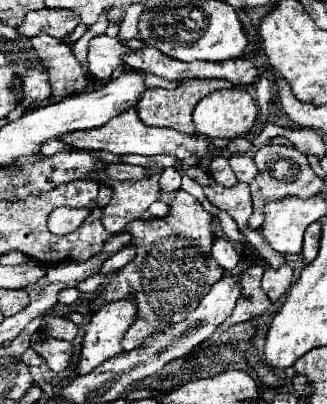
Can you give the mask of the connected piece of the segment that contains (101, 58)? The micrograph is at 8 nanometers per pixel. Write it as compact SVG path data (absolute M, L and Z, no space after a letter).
M106 34L96 36L88 44L88 68L94 78L110 78L114 68L124 66L122 56L130 54L132 48L122 44L118 38L110 38Z

